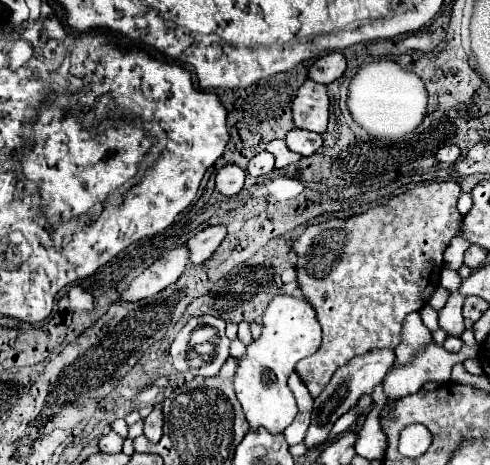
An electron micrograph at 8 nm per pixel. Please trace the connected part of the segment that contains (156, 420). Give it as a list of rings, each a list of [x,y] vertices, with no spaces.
[[[154,405],[152,413],[144,419],[144,435],[148,437],[150,443],[158,443],[162,437],[162,425],[164,425],[164,415],[162,415],[162,405]]]

